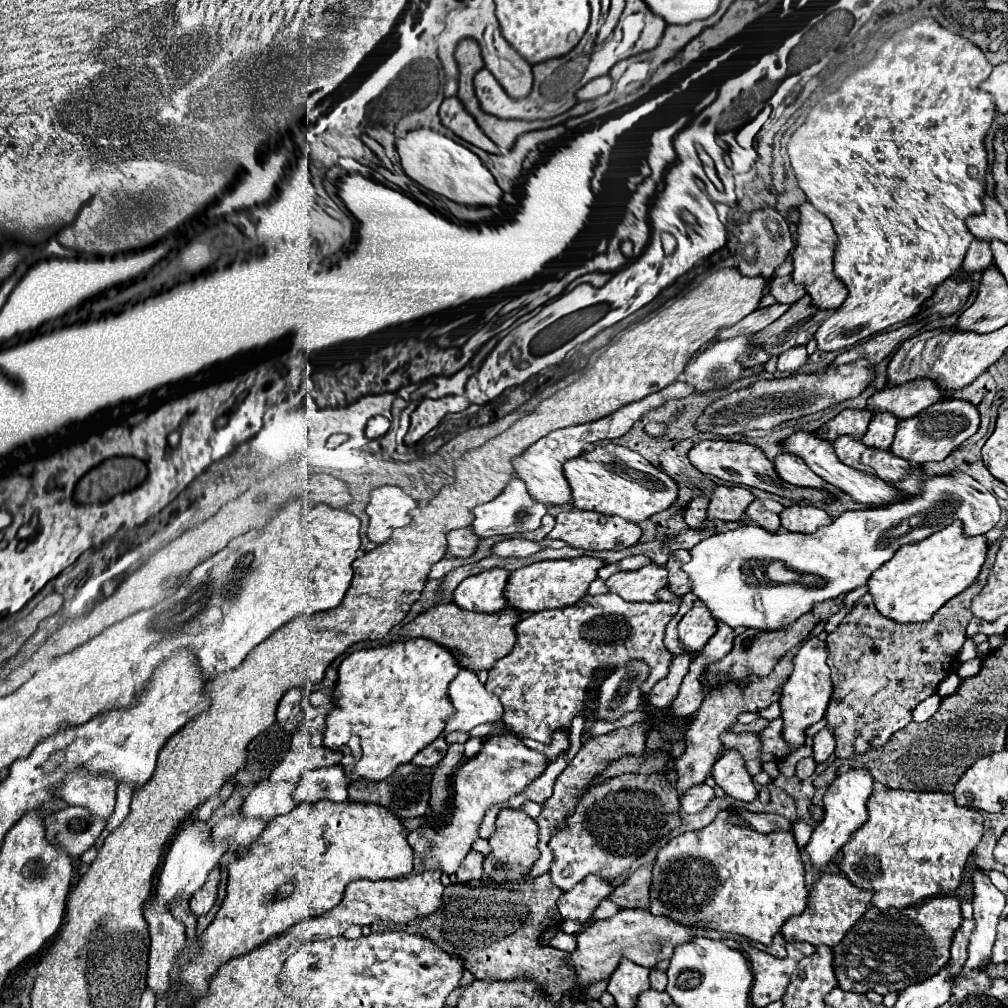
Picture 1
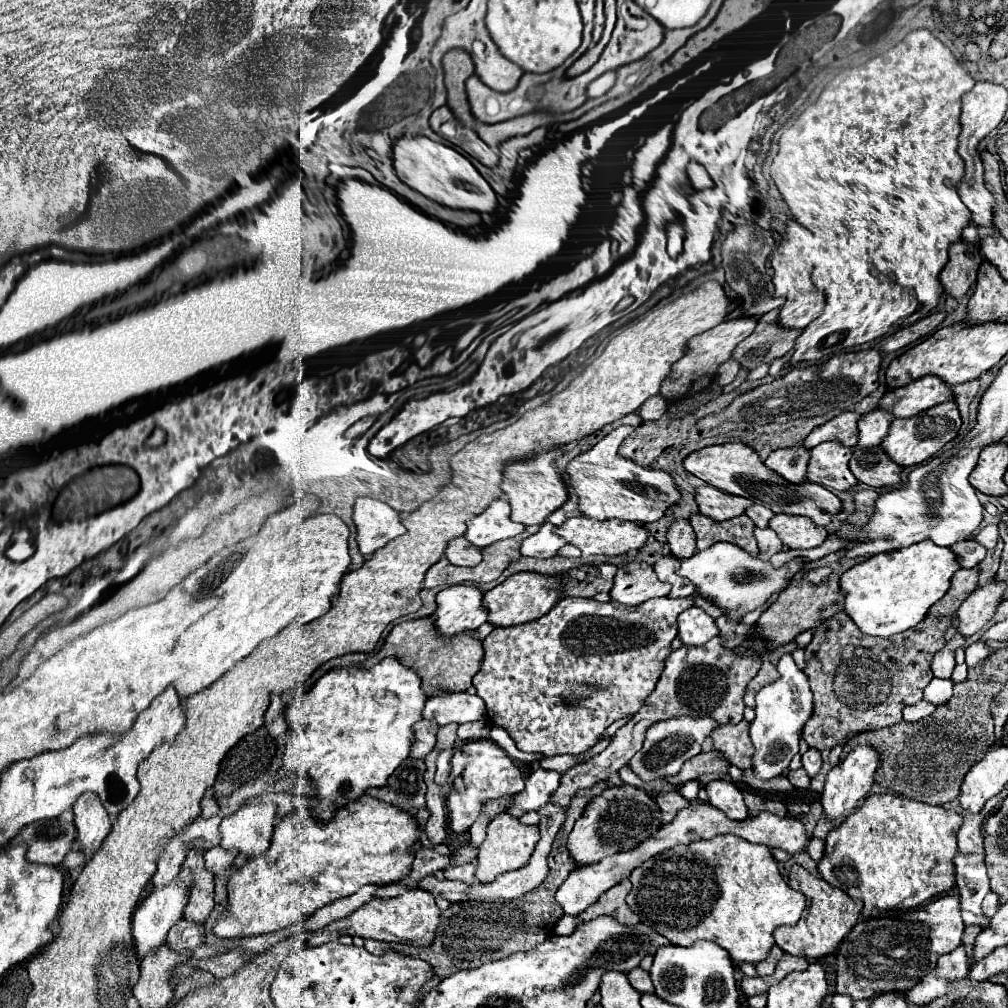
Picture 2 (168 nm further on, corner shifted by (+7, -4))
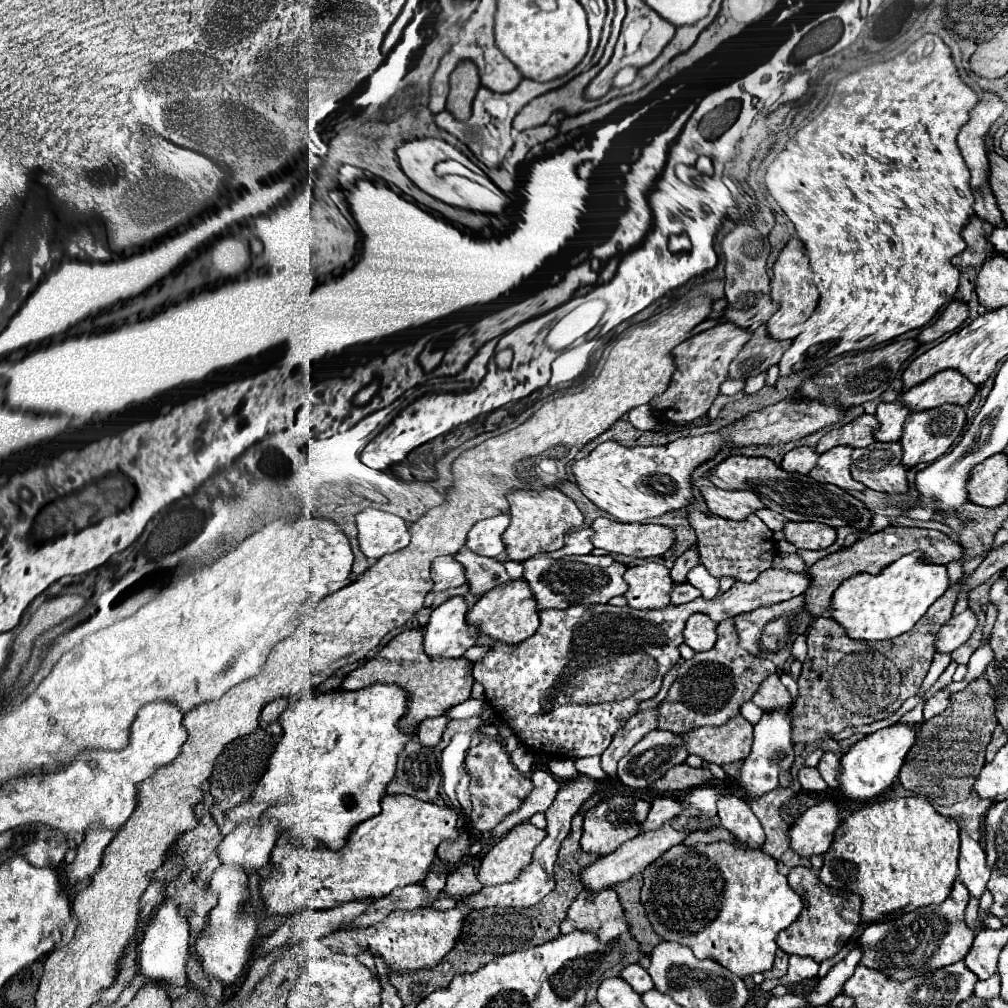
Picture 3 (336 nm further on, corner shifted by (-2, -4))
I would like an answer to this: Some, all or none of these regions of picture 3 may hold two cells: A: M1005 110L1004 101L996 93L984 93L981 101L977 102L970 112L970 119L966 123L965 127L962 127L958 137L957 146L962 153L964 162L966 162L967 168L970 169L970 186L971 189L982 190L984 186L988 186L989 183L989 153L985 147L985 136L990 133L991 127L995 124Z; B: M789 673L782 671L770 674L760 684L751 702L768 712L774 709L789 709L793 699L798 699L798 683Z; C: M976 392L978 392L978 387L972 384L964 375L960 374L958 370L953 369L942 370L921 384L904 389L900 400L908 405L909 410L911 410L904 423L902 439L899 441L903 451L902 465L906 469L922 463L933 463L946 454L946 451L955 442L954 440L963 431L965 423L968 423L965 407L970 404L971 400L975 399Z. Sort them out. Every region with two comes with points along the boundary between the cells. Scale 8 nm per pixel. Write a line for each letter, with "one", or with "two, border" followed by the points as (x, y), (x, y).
A: one
B: two, border (779, 672), (779, 680), (792, 699)
C: two, border (964, 407), (962, 405), (946, 403), (927, 409), (911, 411)

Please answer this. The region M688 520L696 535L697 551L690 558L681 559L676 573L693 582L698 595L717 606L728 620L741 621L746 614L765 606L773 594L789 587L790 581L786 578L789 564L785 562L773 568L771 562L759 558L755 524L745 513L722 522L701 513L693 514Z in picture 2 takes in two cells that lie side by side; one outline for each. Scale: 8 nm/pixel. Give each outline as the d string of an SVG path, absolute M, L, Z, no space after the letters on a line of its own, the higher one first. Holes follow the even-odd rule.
M701 513L693 514L688 520L696 535L697 551L709 548L716 542L727 541L737 544L750 554L759 553L754 535L755 524L745 513L722 522L711 520Z
M727 541L716 542L709 548L698 550L690 558L682 558L676 573L688 578L697 587L698 595L717 606L728 620L741 621L742 618L760 606L776 592L789 587L787 580L789 564L785 562L778 568L758 555L750 554L744 548Z

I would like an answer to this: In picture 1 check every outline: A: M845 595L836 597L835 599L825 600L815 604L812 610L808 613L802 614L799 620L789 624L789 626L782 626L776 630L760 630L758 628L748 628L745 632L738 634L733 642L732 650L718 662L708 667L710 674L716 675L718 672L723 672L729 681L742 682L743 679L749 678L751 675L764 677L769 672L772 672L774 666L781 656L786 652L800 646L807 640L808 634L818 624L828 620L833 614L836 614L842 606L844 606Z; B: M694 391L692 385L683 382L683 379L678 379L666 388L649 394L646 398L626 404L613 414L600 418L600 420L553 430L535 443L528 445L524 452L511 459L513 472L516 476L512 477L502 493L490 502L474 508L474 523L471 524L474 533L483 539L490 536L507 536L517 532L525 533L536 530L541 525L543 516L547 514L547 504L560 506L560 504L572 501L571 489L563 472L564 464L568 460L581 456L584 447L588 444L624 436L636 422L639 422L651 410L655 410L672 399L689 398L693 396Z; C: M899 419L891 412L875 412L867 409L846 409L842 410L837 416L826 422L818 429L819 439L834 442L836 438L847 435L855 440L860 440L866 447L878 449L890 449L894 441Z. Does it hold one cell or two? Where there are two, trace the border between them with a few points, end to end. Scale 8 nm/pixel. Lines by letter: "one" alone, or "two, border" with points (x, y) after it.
A: one
B: two, border (516, 475), (523, 483), (527, 493), (537, 502), (545, 505)
C: two, border (873, 413), (867, 427), (861, 440)

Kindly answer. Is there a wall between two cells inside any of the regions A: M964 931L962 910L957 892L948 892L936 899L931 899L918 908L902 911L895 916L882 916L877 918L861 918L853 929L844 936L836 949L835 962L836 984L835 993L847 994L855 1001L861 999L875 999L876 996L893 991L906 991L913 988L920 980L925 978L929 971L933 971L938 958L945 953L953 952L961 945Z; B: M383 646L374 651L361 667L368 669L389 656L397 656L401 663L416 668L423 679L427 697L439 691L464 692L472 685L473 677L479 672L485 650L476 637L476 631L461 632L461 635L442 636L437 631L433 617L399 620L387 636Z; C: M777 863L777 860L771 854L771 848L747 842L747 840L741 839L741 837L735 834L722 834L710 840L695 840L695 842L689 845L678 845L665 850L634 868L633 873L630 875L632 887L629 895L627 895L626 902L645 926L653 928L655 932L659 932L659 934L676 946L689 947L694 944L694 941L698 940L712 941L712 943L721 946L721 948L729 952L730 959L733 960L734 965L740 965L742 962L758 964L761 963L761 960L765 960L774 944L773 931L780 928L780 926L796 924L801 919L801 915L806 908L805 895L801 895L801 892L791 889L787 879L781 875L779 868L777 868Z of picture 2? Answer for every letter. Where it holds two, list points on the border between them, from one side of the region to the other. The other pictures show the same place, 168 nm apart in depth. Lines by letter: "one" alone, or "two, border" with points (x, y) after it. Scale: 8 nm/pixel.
A: one
B: one
C: one

